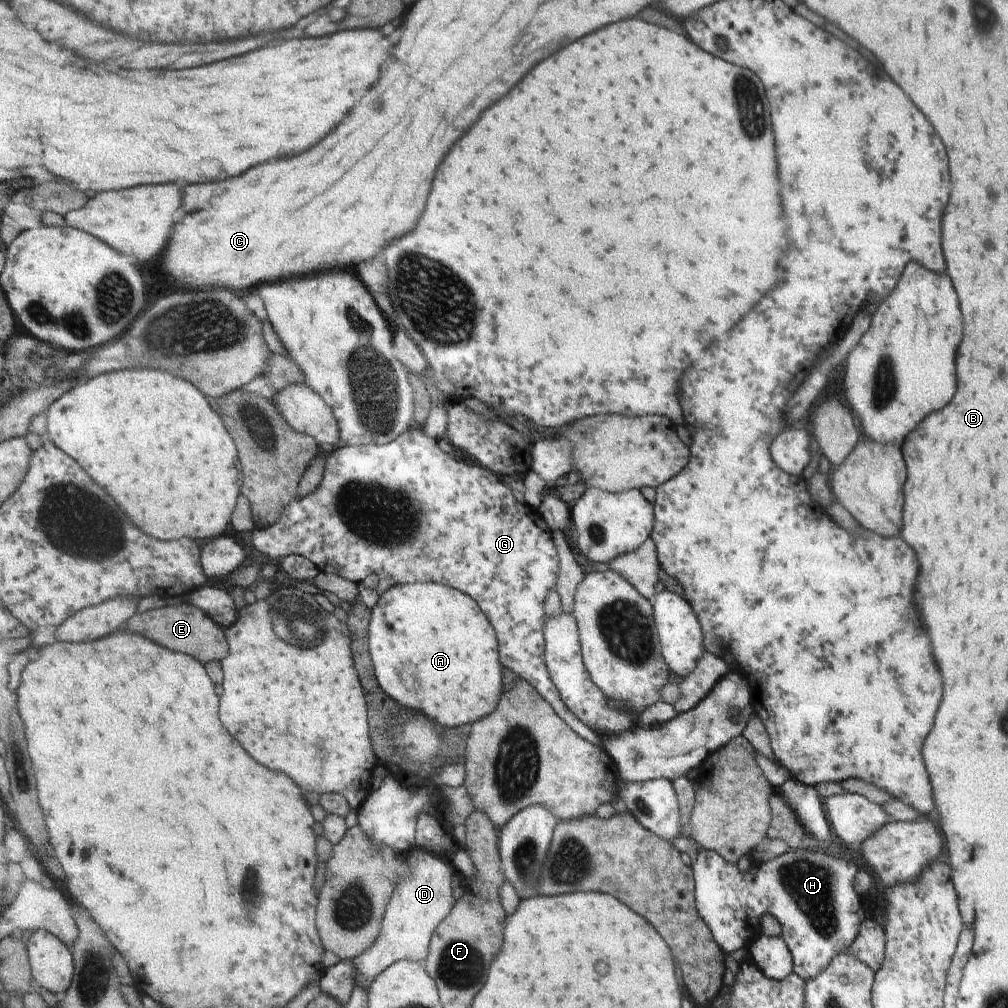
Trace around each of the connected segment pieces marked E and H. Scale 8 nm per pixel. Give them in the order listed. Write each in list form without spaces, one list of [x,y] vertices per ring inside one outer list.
[[[180,603],[178,605],[165,605],[158,609],[149,609],[144,613],[137,613],[126,622],[120,631],[135,632],[155,641],[162,647],[191,655],[203,664],[207,664],[207,662],[213,661],[221,662],[229,654],[230,646],[224,629],[197,605]]]
[[[700,849],[697,860],[691,866],[696,874],[696,903],[698,911],[704,920],[704,923],[708,925],[710,932],[712,933],[712,939],[716,941],[717,946],[725,951],[726,955],[731,954],[733,951],[739,950],[746,946],[745,942],[749,942],[749,928],[757,928],[757,914],[768,913],[779,923],[782,941],[789,951],[792,960],[792,973],[801,977],[804,982],[815,978],[828,964],[829,961],[837,956],[837,953],[847,953],[849,944],[853,942],[853,938],[858,931],[858,926],[861,921],[867,917],[866,908],[863,899],[857,896],[853,889],[853,876],[858,871],[856,866],[845,862],[835,856],[835,852],[831,851],[812,851],[791,849],[789,852],[776,856],[766,861],[752,861],[750,867],[742,874],[742,872],[734,865],[725,861],[722,856],[719,856],[716,852]]]

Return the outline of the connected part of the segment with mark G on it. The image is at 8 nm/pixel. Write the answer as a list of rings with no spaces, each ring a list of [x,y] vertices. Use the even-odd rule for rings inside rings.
[[[415,425],[409,431],[404,432],[399,439],[390,442],[388,445],[347,445],[337,447],[332,453],[326,455],[325,467],[321,484],[306,497],[296,499],[291,502],[282,512],[281,518],[272,526],[264,529],[257,528],[252,531],[252,545],[254,548],[267,554],[271,558],[283,558],[287,554],[299,554],[308,558],[321,573],[331,573],[355,584],[361,584],[369,575],[377,575],[381,579],[391,578],[395,586],[409,583],[439,583],[453,587],[465,594],[473,597],[483,612],[488,616],[492,625],[496,628],[498,639],[500,640],[500,661],[508,669],[512,670],[519,678],[532,684],[549,701],[550,705],[556,709],[557,714],[582,737],[589,742],[603,747],[602,736],[589,728],[588,724],[579,720],[564,703],[561,698],[557,685],[552,681],[546,664],[546,638],[544,634],[545,623],[548,619],[545,614],[545,600],[551,590],[555,590],[560,575],[560,556],[553,538],[552,530],[548,527],[545,519],[540,515],[537,508],[529,506],[526,502],[522,503],[515,500],[513,489],[506,484],[505,479],[495,474],[493,471],[481,465],[465,464],[455,460],[451,454],[446,454],[439,448],[439,444],[429,436],[423,427]]]

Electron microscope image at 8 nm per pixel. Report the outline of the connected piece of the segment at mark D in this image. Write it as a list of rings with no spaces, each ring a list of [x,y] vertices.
[[[419,846],[413,847],[407,856],[412,870],[405,880],[398,882],[389,901],[380,935],[370,949],[352,960],[357,969],[356,984],[367,990],[377,976],[396,962],[415,961],[423,964],[437,927],[456,906],[453,875],[459,874],[452,862]]]

